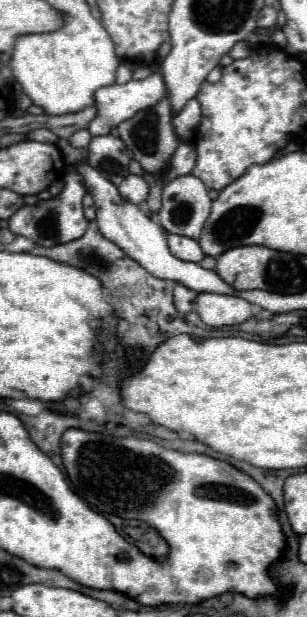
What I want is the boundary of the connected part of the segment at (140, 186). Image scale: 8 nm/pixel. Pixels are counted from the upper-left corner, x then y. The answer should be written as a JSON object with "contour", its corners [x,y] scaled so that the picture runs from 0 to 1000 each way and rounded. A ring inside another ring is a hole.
{"contour":[[[417,284],[391,300],[384,300],[384,310],[391,316],[404,319],[404,326],[430,326],[443,332],[456,332],[463,326],[476,326],[482,319],[482,297],[469,287],[450,287],[450,284]]]}

